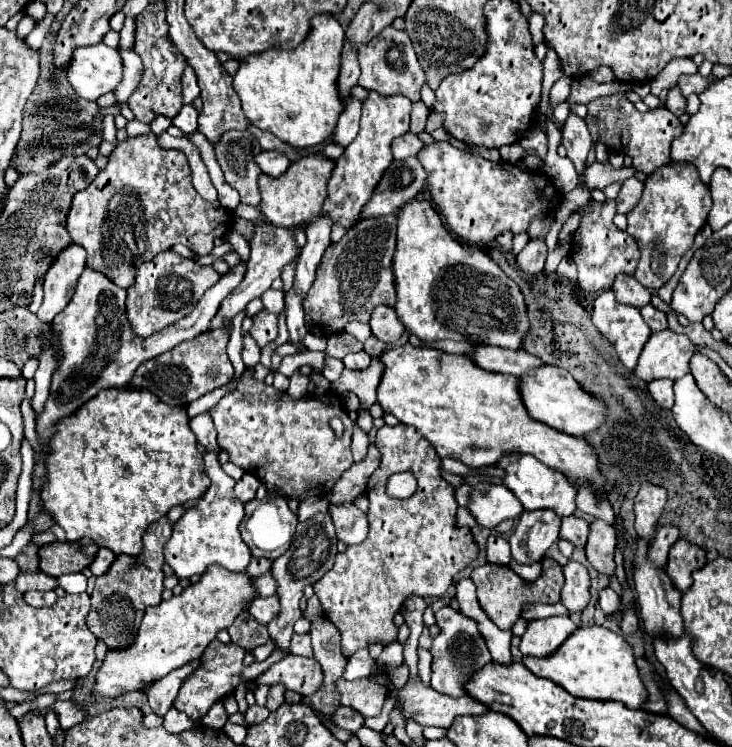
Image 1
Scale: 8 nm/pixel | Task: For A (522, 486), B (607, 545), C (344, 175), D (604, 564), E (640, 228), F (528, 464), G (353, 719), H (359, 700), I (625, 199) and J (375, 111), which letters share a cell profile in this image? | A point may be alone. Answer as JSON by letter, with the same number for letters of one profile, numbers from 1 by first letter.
{"A":1,"B":2,"C":3,"D":2,"E":4,"F":1,"G":5,"H":6,"I":7,"J":3}

